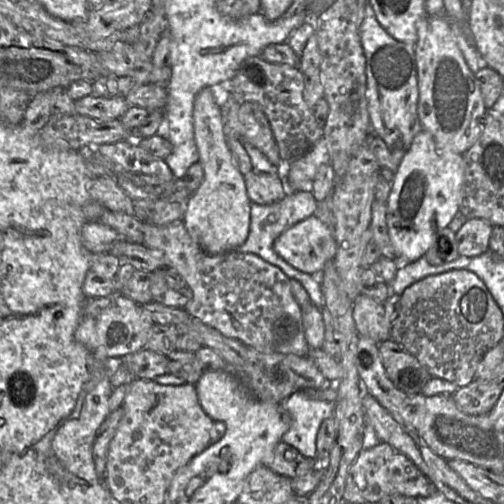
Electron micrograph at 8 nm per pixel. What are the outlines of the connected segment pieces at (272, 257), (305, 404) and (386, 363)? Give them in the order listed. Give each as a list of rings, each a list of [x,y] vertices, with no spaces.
[[[302,190],[294,193],[287,193],[286,196],[275,203],[260,205],[251,203],[251,221],[249,235],[246,241],[237,248],[242,253],[253,253],[261,257],[266,262],[280,268],[290,279],[299,281],[306,289],[314,305],[319,308],[324,306],[324,295],[317,276],[304,273],[282,259],[274,250],[274,241],[288,228],[294,224],[313,216],[316,213],[318,202],[312,191]]]
[[[297,391],[281,403],[281,408],[290,420],[290,427],[281,441],[296,448],[305,458],[315,459],[316,438],[320,425],[325,419],[334,416],[335,403],[311,399],[306,391]]]
[[[392,340],[383,341],[378,347],[386,374],[394,386],[410,395],[420,394],[432,378],[427,369],[415,356]]]

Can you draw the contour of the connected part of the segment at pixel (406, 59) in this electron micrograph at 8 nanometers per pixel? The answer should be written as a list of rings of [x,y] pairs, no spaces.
[[[368,3],[360,26],[361,45],[366,58],[366,98],[371,132],[387,145],[396,163],[400,163],[414,137],[423,130],[418,116],[418,82],[415,46],[391,37],[376,19]]]

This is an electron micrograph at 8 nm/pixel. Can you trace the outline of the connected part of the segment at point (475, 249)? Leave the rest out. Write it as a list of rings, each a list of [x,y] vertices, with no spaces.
[[[467,219],[456,233],[460,256],[475,257],[489,250],[493,225],[483,219]]]

